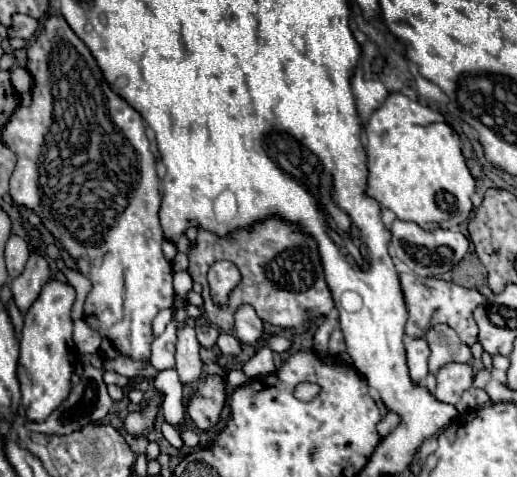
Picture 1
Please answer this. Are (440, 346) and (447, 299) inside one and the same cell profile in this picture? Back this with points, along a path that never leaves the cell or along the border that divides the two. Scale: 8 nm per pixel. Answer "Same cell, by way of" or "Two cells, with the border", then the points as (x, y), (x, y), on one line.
Two cells, with the border (425, 337), (427, 331), (438, 324), (448, 325), (455, 331)

